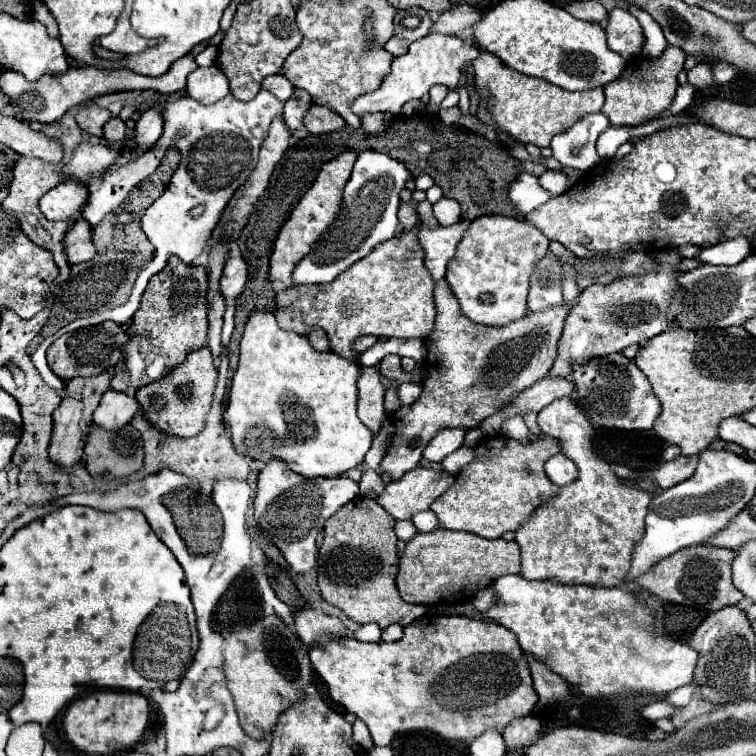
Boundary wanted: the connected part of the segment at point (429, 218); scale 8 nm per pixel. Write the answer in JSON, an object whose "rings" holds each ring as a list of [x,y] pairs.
{"rings":[[[420,201],[420,203],[416,203],[416,209],[419,209],[419,218],[423,223],[430,225],[430,227],[436,227],[436,225],[438,225],[433,215],[432,204],[429,201]]]}

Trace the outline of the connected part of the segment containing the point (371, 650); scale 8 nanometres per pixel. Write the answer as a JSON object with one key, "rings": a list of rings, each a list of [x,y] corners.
{"rings":[[[424,615],[406,625],[404,637],[396,643],[362,643],[350,637],[330,637],[324,645],[310,647],[310,661],[326,681],[332,699],[368,725],[374,745],[390,745],[394,735],[418,729],[428,729],[452,741],[470,741],[490,727],[502,731],[512,719],[530,715],[538,701],[528,661],[516,635],[494,621],[466,615]]]}

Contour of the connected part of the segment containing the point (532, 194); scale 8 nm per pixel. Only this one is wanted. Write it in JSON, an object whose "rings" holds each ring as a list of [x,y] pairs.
{"rings":[[[520,173],[510,183],[508,197],[510,197],[510,203],[516,207],[518,215],[526,217],[530,211],[538,209],[540,205],[544,205],[554,195],[540,186],[536,175],[532,175],[532,173]]]}

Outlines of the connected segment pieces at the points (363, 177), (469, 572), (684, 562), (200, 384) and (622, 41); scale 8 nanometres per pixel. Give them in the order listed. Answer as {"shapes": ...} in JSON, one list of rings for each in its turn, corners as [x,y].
{"shapes":[[[[364,151],[358,155],[350,181],[344,187],[344,201],[340,217],[334,221],[316,247],[310,251],[294,269],[294,285],[312,285],[312,283],[330,283],[350,265],[366,257],[372,247],[382,241],[388,241],[400,233],[396,211],[400,207],[400,191],[406,187],[406,181],[412,173],[396,159],[376,151]]],[[[434,529],[430,533],[416,533],[412,541],[406,543],[404,553],[400,555],[400,571],[396,575],[396,585],[400,597],[408,603],[416,605],[446,605],[446,603],[462,603],[470,601],[476,589],[488,587],[492,581],[506,573],[520,573],[520,547],[516,541],[506,539],[484,539],[466,531],[444,531]]],[[[694,545],[660,559],[648,573],[636,577],[634,581],[642,589],[660,597],[662,601],[690,605],[704,611],[718,611],[726,605],[736,605],[742,599],[742,593],[738,593],[738,589],[732,585],[730,577],[732,559],[734,551],[730,549],[720,549],[712,545]]],[[[198,349],[190,353],[186,363],[182,363],[178,369],[170,371],[160,381],[154,381],[150,385],[144,385],[136,393],[136,401],[140,403],[140,409],[144,411],[146,421],[170,437],[194,437],[198,435],[206,425],[206,415],[210,411],[212,393],[216,387],[216,369],[214,359],[210,357],[210,349]]],[[[620,7],[608,13],[606,37],[608,37],[608,47],[620,53],[624,59],[640,55],[644,45],[644,33],[638,19],[630,11]]]]}

